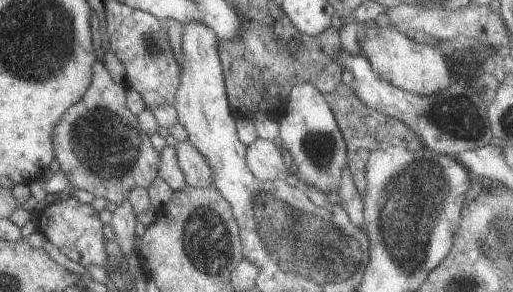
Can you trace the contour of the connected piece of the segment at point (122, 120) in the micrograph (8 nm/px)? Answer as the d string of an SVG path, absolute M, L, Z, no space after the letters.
M100 61L92 65L92 81L82 99L54 125L52 151L68 185L112 205L124 203L132 189L148 191L148 185L158 179L160 151L150 145L150 137L138 127L138 117L128 111L124 87L110 79Z

